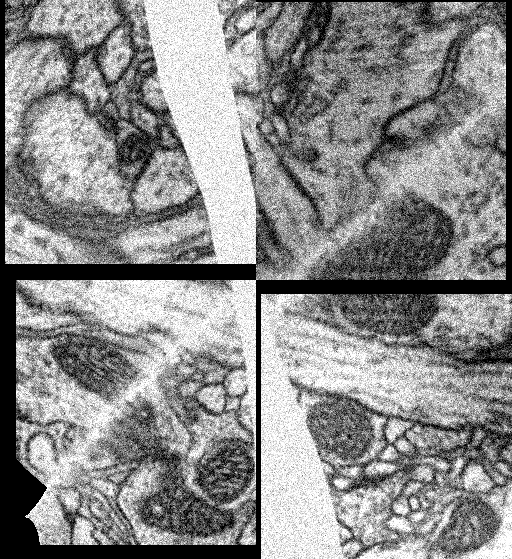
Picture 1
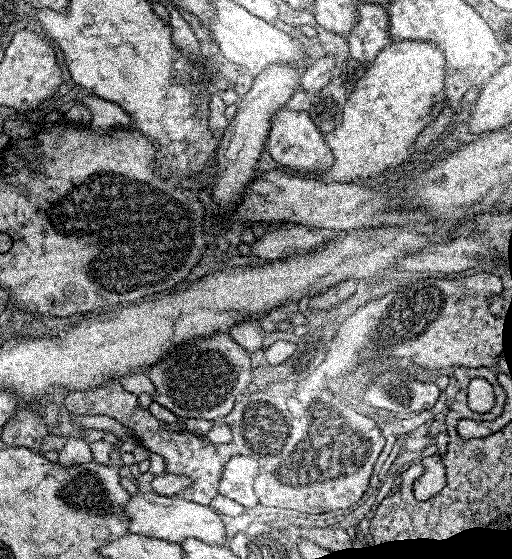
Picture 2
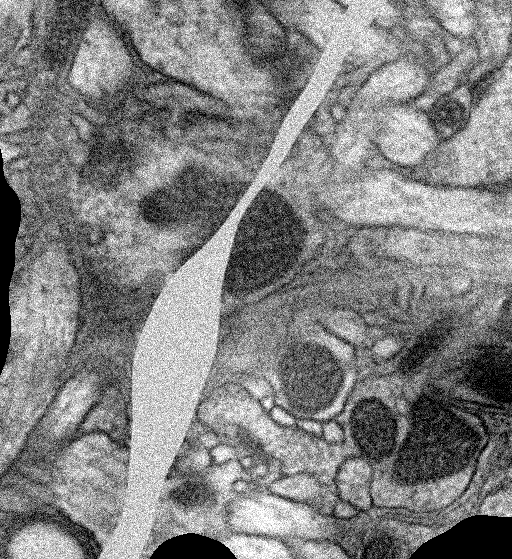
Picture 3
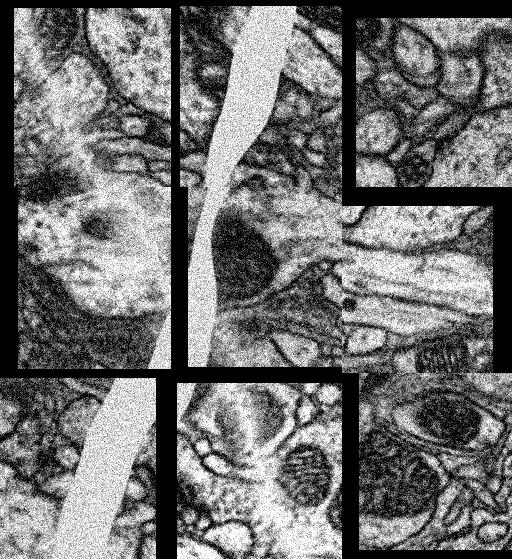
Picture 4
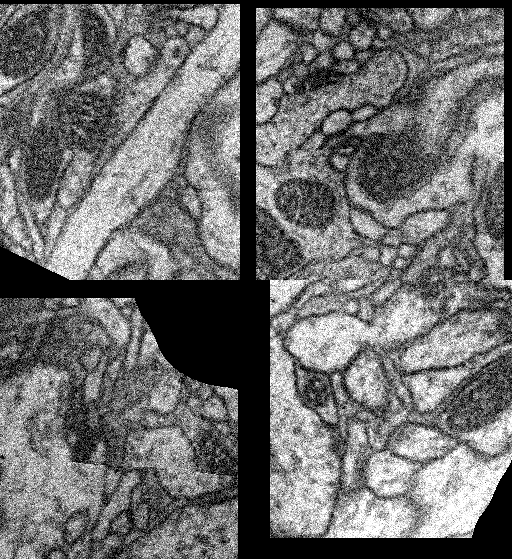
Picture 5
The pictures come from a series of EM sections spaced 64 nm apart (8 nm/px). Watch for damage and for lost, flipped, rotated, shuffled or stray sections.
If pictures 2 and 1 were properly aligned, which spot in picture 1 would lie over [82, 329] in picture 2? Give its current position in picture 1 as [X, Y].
[437, 366]

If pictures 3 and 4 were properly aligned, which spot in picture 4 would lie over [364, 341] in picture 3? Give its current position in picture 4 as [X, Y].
[311, 388]

